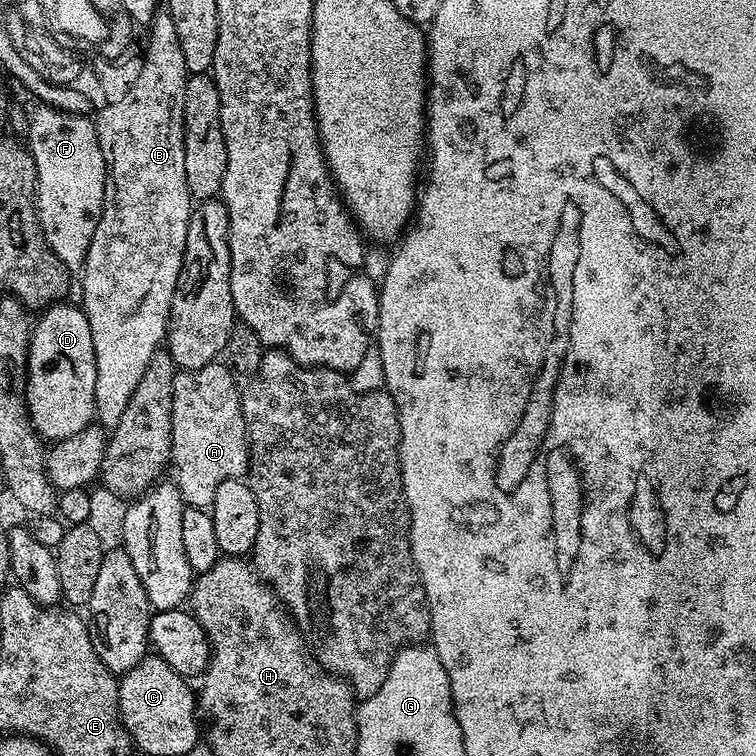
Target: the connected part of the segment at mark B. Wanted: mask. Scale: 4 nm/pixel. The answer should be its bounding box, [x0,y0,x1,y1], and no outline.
[82,7,194,432]

